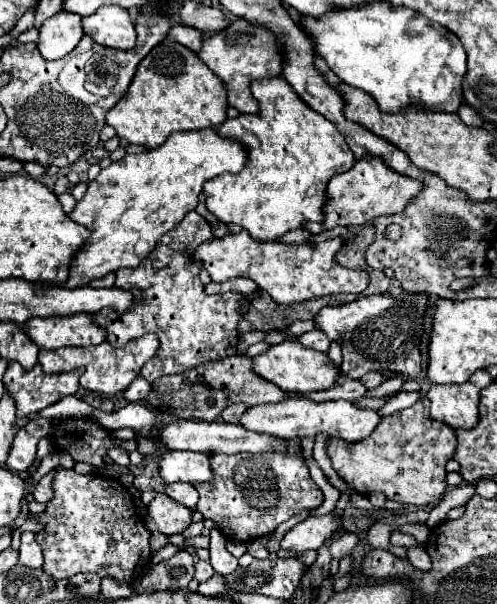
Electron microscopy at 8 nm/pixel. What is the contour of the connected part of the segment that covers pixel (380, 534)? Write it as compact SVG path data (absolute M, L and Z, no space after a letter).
M376 522L368 531L368 542L374 548L381 548L394 553L397 557L407 558L407 551L405 547L393 546L389 537L393 530L393 527L389 524Z

